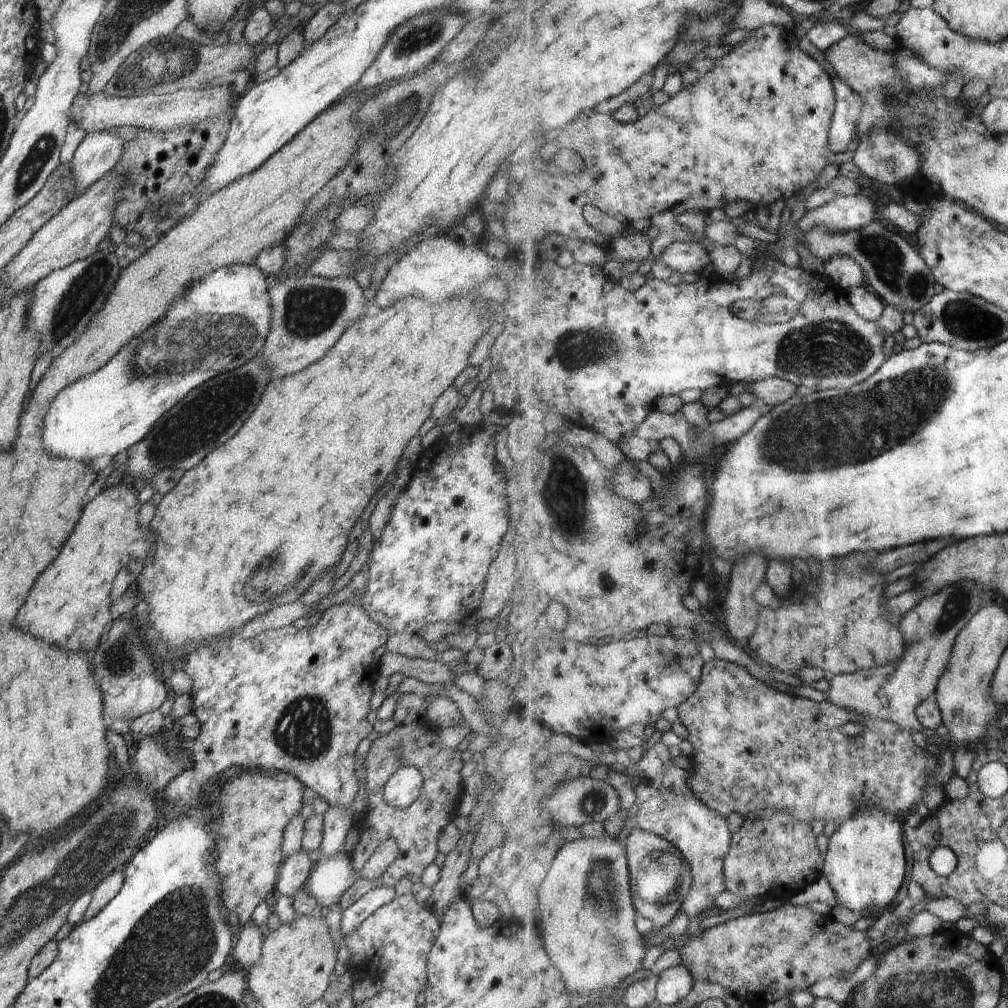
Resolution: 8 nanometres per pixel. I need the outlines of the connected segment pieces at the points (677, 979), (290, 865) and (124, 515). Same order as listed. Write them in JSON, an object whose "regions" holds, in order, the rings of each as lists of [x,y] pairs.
{"regions":[[[[684,964],[670,967],[659,977],[657,1001],[672,1006],[682,1002],[694,990],[696,978],[690,968]]],[[[301,848],[296,854],[292,854],[283,860],[275,884],[275,895],[293,897],[295,892],[304,889],[314,865],[308,853],[304,848]]],[[[112,478],[108,486],[82,510],[82,516],[72,532],[72,536],[66,540],[60,556],[38,576],[34,588],[28,594],[26,604],[20,608],[20,612],[14,620],[14,626],[24,632],[30,632],[34,638],[42,638],[48,644],[56,644],[64,652],[92,654],[108,626],[108,622],[96,622],[96,616],[98,614],[108,616],[112,580],[128,562],[132,562],[134,559],[144,559],[149,550],[149,543],[154,539],[150,528],[142,530],[138,524],[140,507],[138,493],[131,479]]]]}

